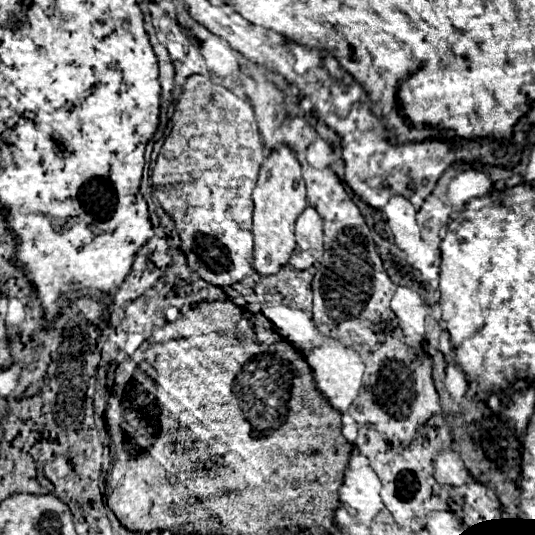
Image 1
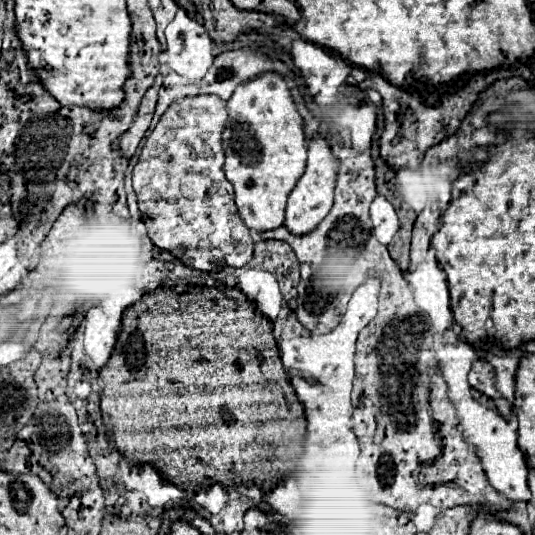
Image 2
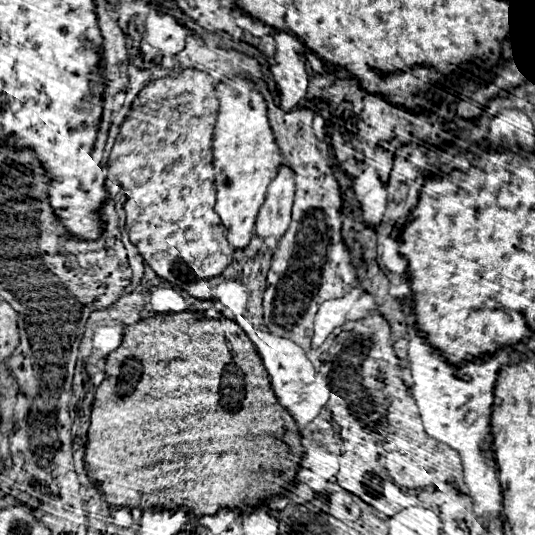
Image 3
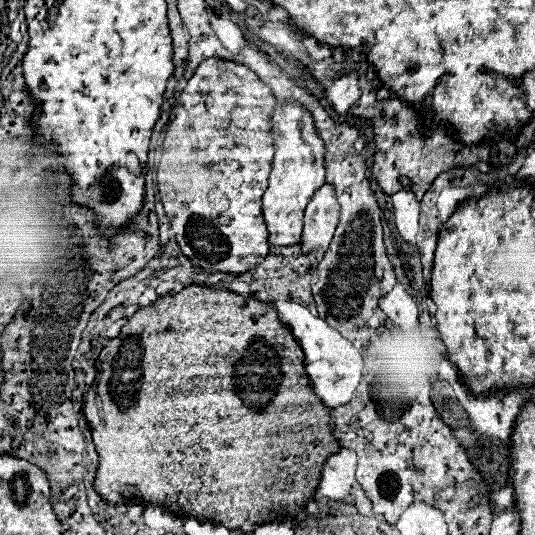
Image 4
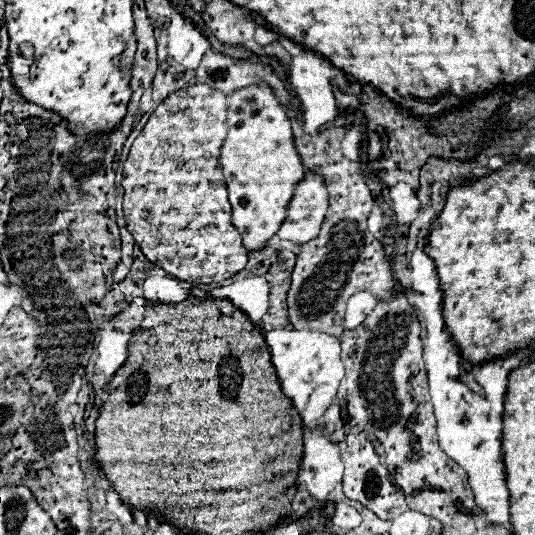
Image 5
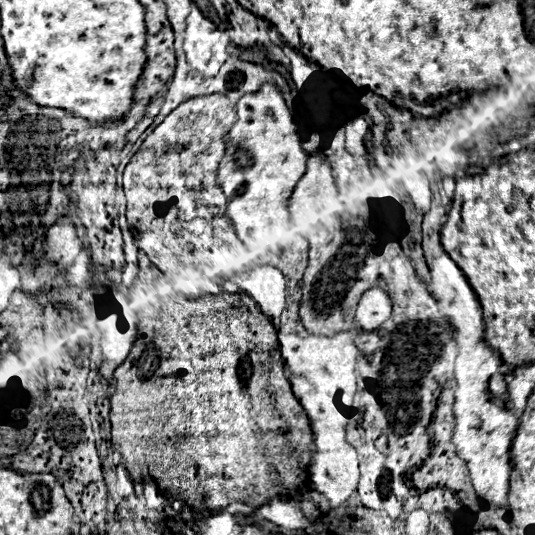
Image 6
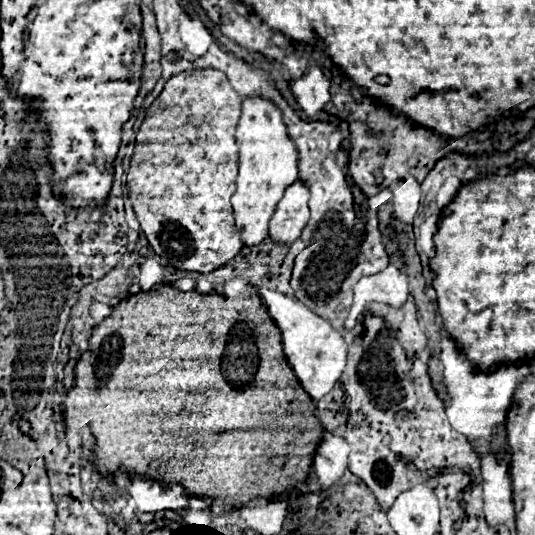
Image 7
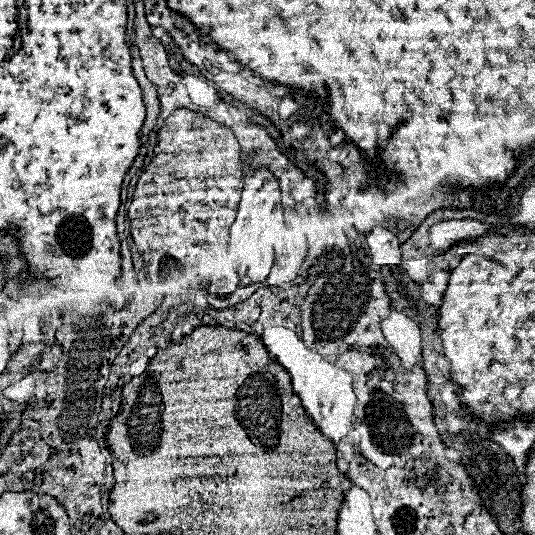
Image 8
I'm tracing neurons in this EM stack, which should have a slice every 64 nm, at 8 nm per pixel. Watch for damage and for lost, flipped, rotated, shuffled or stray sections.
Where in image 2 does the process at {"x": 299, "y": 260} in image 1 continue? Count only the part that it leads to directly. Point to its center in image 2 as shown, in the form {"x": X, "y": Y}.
{"x": 310, "y": 203}

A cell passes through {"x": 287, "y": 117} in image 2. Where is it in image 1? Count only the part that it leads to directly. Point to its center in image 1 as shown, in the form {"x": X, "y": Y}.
{"x": 281, "y": 194}

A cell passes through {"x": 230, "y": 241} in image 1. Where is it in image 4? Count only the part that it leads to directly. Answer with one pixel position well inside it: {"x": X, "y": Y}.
{"x": 215, "y": 158}

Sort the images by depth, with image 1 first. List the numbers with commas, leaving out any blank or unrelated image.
1, 8, 4, 7, 3, 5, 6, 2

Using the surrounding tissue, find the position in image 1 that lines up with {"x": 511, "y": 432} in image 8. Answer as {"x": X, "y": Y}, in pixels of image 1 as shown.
{"x": 511, "y": 381}

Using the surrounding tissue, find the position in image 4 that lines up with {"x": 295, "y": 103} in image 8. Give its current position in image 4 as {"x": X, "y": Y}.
{"x": 338, "y": 71}

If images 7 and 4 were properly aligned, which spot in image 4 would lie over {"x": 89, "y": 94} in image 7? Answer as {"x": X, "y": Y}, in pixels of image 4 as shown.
{"x": 116, "y": 85}

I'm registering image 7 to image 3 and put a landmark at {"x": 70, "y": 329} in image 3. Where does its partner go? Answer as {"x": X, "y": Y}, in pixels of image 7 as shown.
{"x": 60, "y": 297}

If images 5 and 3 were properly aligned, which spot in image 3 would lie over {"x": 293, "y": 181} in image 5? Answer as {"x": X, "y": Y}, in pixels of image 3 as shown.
{"x": 268, "y": 158}

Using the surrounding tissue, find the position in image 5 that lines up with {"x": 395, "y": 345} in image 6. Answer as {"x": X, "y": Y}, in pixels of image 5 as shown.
{"x": 377, "y": 330}

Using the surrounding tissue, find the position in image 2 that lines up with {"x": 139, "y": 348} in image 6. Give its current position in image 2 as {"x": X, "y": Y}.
{"x": 125, "y": 347}

